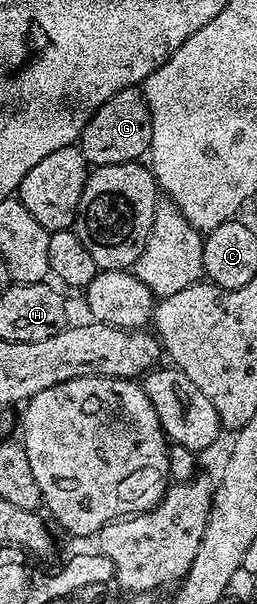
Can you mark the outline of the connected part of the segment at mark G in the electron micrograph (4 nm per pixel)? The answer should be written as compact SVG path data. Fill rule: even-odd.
M141 88L116 91L108 103L104 103L88 119L80 138L84 159L94 167L112 163L128 163L145 158L152 143L152 115Z

